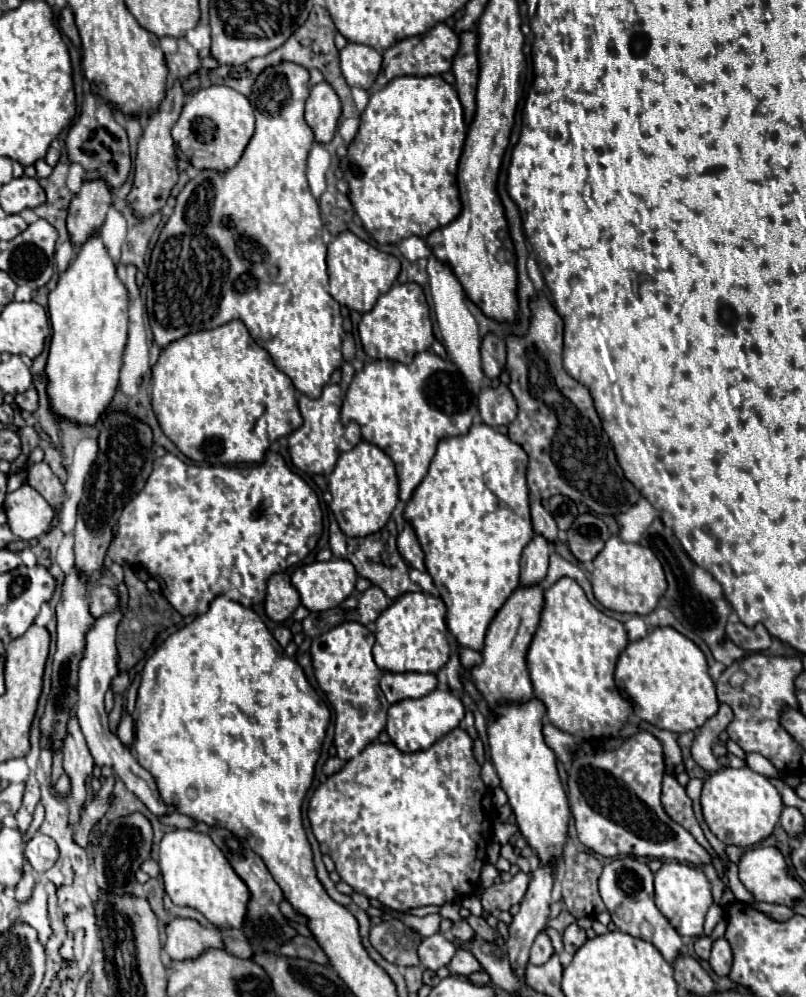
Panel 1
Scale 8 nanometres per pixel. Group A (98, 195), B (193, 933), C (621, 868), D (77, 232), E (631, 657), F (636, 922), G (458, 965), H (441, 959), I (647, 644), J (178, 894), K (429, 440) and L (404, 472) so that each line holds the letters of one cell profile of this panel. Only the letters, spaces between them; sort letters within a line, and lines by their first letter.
A D
B
C F
E I
G
H
J
K L

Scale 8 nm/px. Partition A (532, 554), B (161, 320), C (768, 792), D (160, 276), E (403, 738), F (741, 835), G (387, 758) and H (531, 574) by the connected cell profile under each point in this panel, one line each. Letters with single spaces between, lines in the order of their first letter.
A H
B D
C F
E
G

